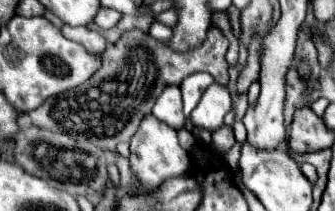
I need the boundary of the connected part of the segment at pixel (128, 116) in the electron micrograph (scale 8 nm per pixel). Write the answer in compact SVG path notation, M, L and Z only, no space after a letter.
M217 27L209 29L203 45L187 53L169 51L167 47L163 47L161 41L139 29L127 31L117 41L117 45L107 47L101 57L101 69L95 71L89 81L85 81L81 87L73 87L69 91L63 91L61 95L49 97L45 103L41 103L41 107L29 111L29 119L41 129L69 135L77 141L89 141L105 151L115 153L117 143L129 141L135 135L139 121L147 113L151 113L155 99L161 95L167 83L181 83L195 71L207 71L215 77L217 83L225 85L229 79L229 65L225 59L227 47L229 41Z

